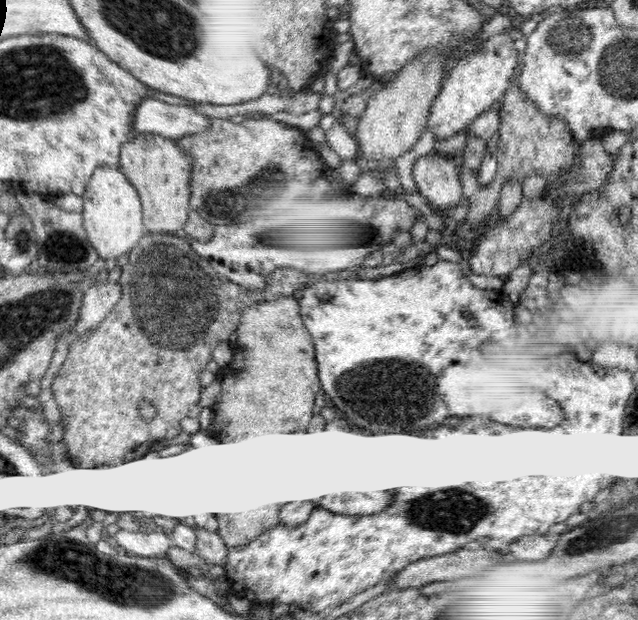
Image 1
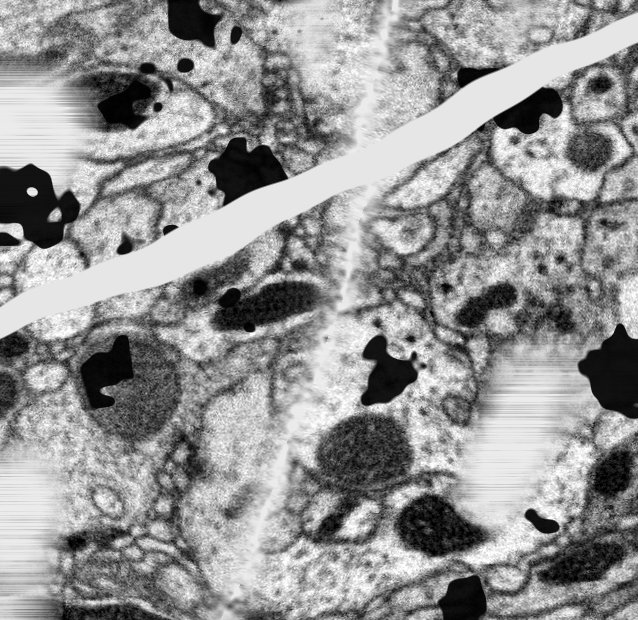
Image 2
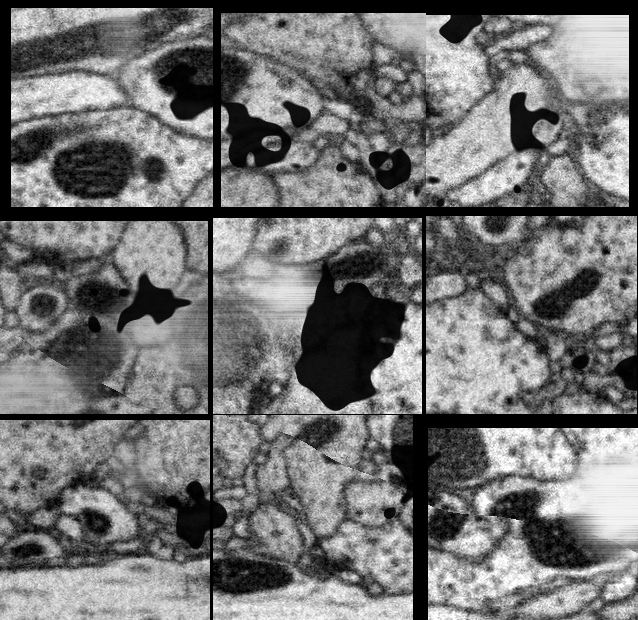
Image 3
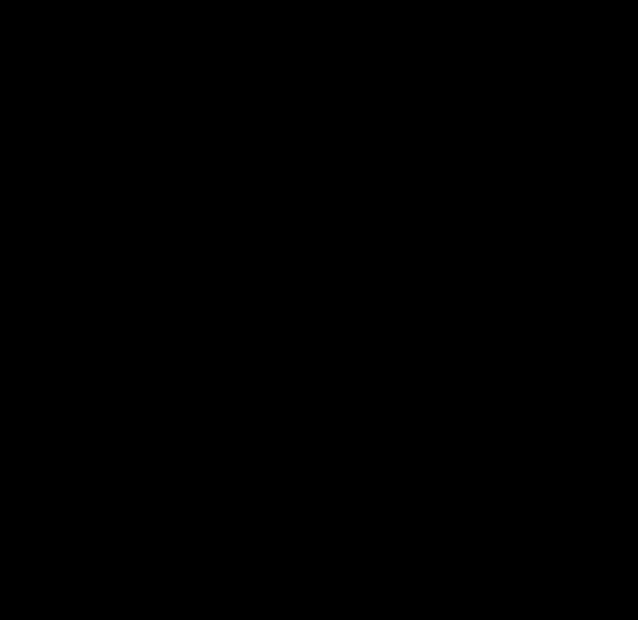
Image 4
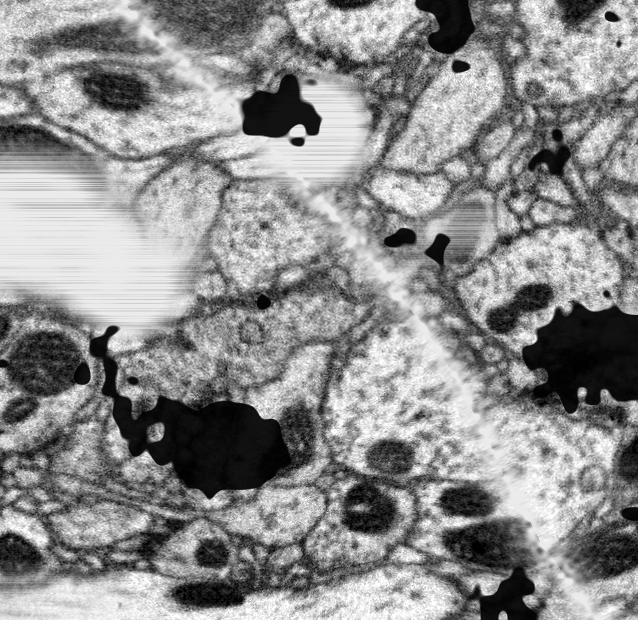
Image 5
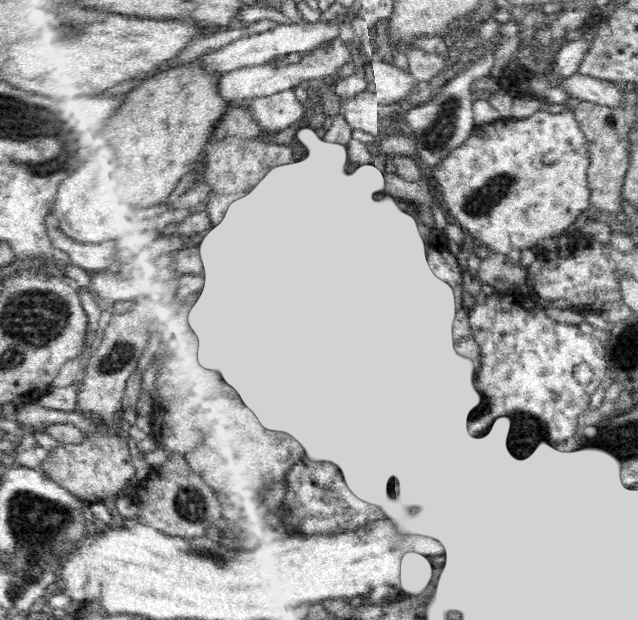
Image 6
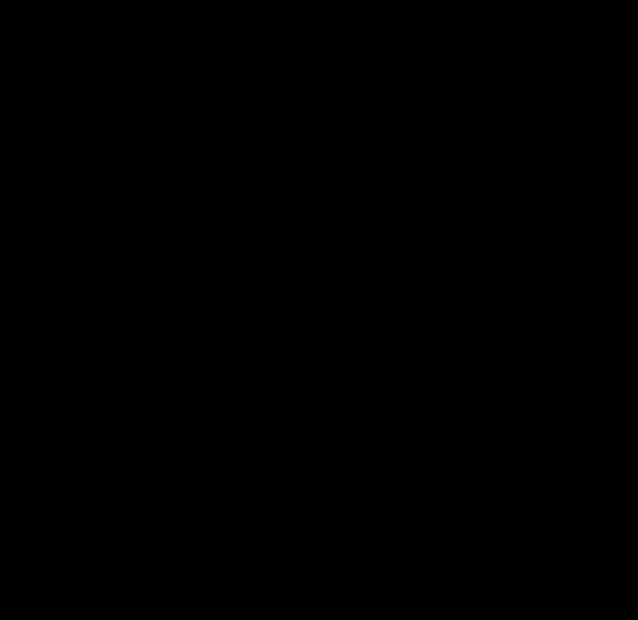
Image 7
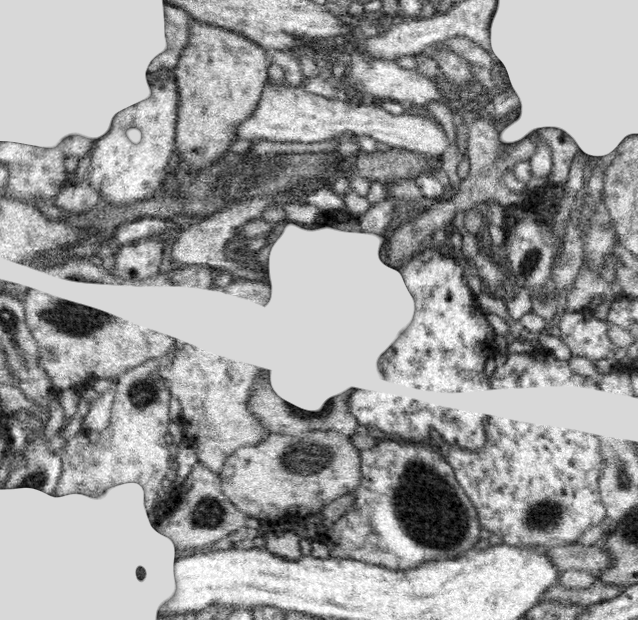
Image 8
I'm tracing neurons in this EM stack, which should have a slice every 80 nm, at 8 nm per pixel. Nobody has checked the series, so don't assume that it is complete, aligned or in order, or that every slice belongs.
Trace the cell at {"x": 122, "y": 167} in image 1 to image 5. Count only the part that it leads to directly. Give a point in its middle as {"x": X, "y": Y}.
{"x": 178, "y": 208}

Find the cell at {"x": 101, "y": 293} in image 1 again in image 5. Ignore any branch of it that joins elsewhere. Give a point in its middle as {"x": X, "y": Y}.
{"x": 118, "y": 339}

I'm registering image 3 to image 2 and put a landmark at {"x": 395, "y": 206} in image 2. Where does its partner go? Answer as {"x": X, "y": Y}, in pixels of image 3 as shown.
{"x": 470, "y": 196}

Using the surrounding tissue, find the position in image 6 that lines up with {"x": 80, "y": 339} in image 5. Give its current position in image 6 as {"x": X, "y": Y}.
{"x": 66, "y": 292}

